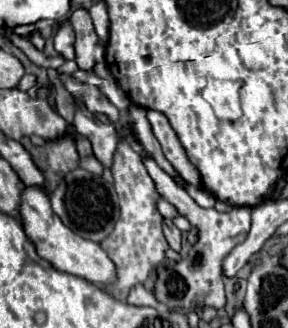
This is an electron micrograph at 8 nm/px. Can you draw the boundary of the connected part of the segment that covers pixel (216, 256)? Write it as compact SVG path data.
M144 159L144 165L148 169L148 173L152 175L152 179L156 181L156 189L158 193L170 201L194 227L198 227L200 235L198 235L198 243L190 249L188 257L182 259L178 265L168 261L164 263L164 267L160 267L158 275L156 275L156 287L154 287L154 295L160 301L160 305L168 307L168 309L200 309L204 305L210 305L214 309L224 309L226 307L226 291L224 291L224 281L220 277L220 265L224 261L224 257L246 239L248 231L250 231L250 207L232 207L232 211L228 213L218 213L216 209L202 209L194 203L194 199L174 183L174 179L158 167L158 163L154 159Z

